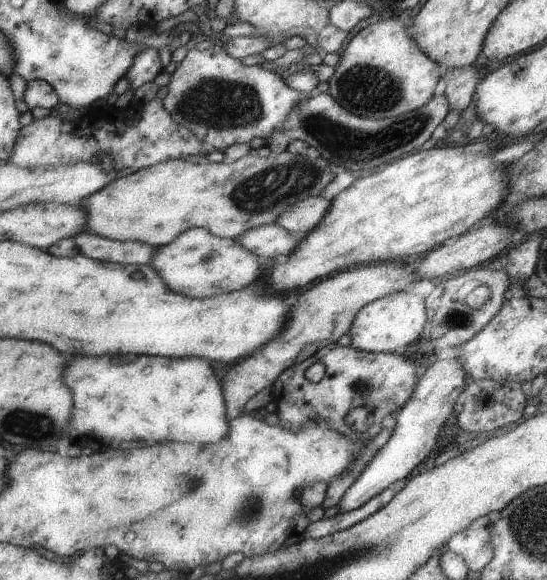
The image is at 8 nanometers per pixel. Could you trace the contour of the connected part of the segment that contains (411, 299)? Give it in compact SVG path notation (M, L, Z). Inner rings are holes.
M405 292L385 295L359 309L353 319L353 325L349 327L349 347L366 352L396 353L422 335L426 321L427 308L423 296Z

